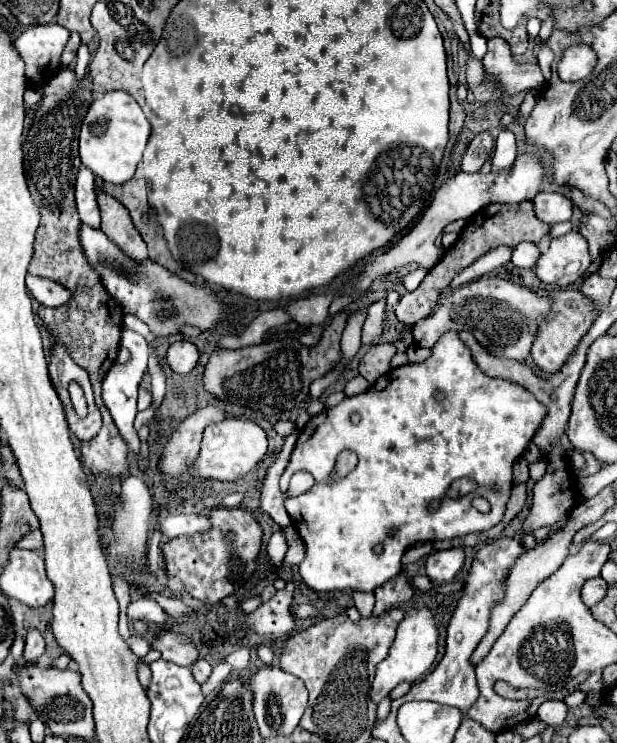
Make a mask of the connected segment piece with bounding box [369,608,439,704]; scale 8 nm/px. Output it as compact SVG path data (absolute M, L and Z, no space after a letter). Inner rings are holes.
M413 608L407 612L405 620L397 628L397 636L387 658L377 666L377 674L369 690L369 696L375 704L379 704L397 684L401 682L413 684L431 670L431 664L435 662L435 656L437 656L437 636L439 632L437 632L433 614L427 608Z

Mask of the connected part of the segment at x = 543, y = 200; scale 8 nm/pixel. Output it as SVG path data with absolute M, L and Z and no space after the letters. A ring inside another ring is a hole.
M541 192L537 194L533 204L535 204L537 218L541 218L543 222L557 224L557 222L567 222L571 218L573 204L561 192Z

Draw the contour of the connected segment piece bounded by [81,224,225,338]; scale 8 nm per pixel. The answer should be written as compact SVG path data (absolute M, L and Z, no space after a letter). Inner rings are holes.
M83 224L81 246L85 250L85 256L89 258L89 264L101 274L105 290L113 298L117 298L117 304L123 308L123 312L139 316L159 338L171 336L183 324L209 330L225 314L223 304L207 288L189 284L175 274L169 274L163 266L157 266L151 260L145 262L145 266L133 266L133 262L129 262L129 258L125 258L125 254L121 254L121 250L117 250L117 246L113 246L113 242L109 242L109 238L105 238L101 230Z

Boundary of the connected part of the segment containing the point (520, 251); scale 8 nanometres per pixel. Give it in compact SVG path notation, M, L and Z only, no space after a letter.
M521 242L521 244L513 250L511 262L513 262L517 268L535 268L539 256L541 256L541 252L539 252L537 244Z

